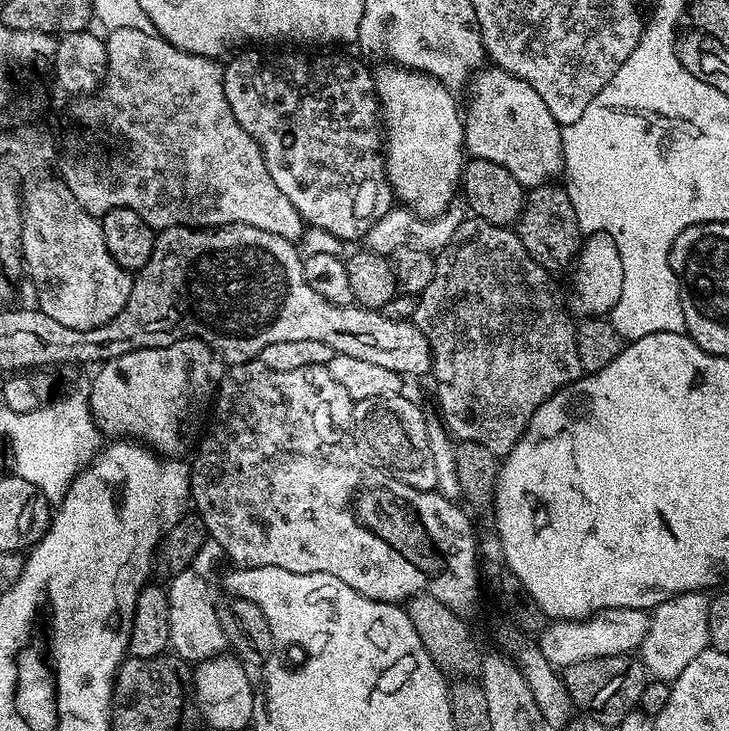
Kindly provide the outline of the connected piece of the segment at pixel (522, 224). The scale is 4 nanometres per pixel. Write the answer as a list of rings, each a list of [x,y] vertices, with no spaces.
[[[549,182],[541,188],[531,189],[526,196],[524,212],[514,225],[522,246],[526,246],[526,254],[530,254],[538,266],[553,274],[559,274],[563,268],[571,269],[582,247],[582,233],[578,226],[578,214],[574,214],[574,202],[570,202],[567,187],[556,186]]]

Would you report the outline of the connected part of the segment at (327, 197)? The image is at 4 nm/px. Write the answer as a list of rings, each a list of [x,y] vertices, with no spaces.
[[[252,46],[247,50],[240,50],[231,57],[229,64],[223,65],[224,93],[230,102],[234,118],[258,142],[264,155],[266,168],[270,170],[270,178],[274,178],[274,186],[290,198],[290,202],[301,217],[305,225],[321,228],[340,240],[363,241],[369,230],[379,220],[392,211],[394,207],[394,193],[391,182],[388,181],[387,166],[385,164],[385,133],[382,131],[382,105],[376,92],[376,77],[373,69],[368,69],[360,60],[352,56],[339,56],[336,50],[316,50],[320,52],[259,52],[259,47]]]

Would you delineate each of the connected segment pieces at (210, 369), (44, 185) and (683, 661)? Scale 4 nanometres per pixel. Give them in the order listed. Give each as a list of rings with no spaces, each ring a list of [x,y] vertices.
[[[198,339],[179,340],[161,348],[134,350],[130,354],[122,354],[122,358],[114,358],[99,365],[95,372],[92,389],[86,392],[92,423],[105,437],[131,438],[165,458],[183,457],[183,452],[197,443],[206,424],[205,413],[209,411],[209,401],[213,399],[222,379],[222,368],[216,353]]]
[[[53,178],[44,180],[33,192],[25,191],[20,206],[22,214],[22,254],[23,271],[26,280],[32,283],[36,291],[35,307],[54,318],[54,322],[62,322],[62,326],[70,326],[74,330],[90,330],[94,326],[102,326],[114,318],[126,306],[126,298],[132,293],[133,277],[106,250],[106,238],[100,229],[100,221],[91,216],[70,194],[63,180]]]
[[[703,591],[678,594],[658,607],[651,609],[648,618],[646,638],[638,649],[638,659],[644,666],[645,673],[653,681],[671,682],[690,666],[698,654],[708,649],[710,631],[708,618],[709,597]]]

